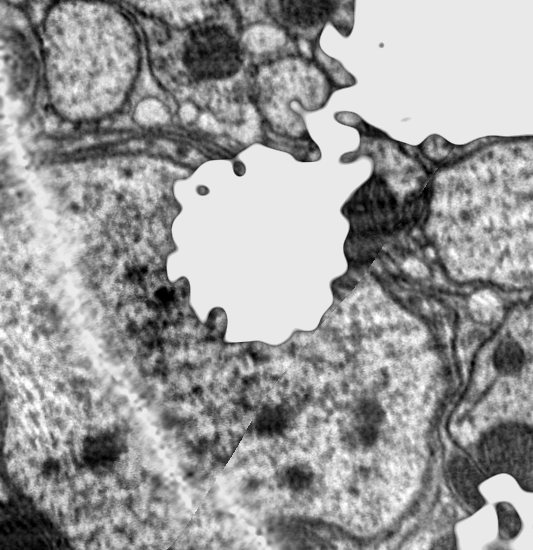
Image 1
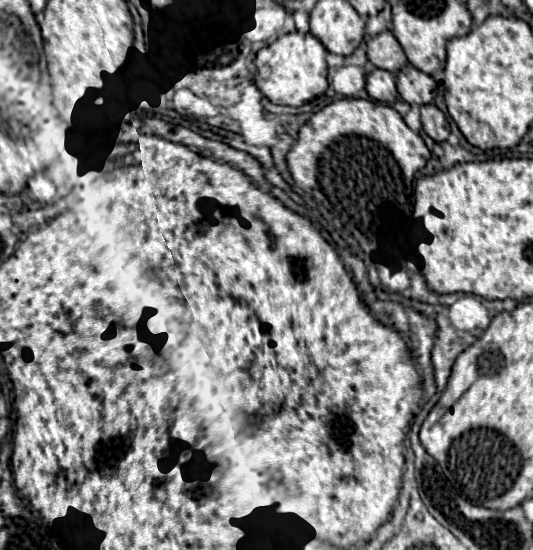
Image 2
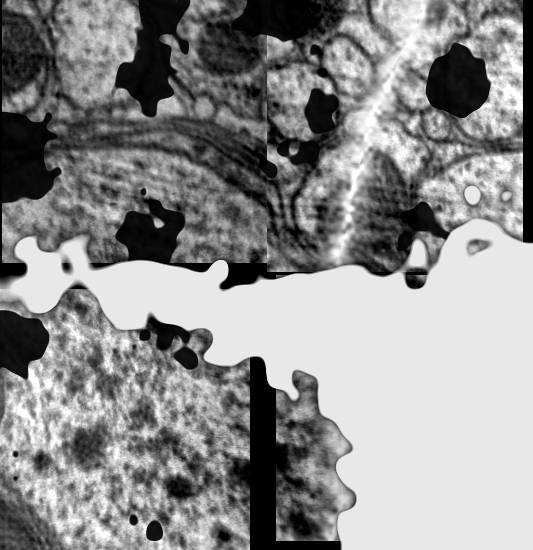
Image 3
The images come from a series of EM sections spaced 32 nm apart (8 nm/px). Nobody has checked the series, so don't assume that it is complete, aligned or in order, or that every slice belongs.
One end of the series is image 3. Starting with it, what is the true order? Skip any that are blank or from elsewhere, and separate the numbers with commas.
3, 1, 2

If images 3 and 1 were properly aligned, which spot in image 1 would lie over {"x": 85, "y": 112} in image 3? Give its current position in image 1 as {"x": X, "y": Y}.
{"x": 73, "y": 124}

